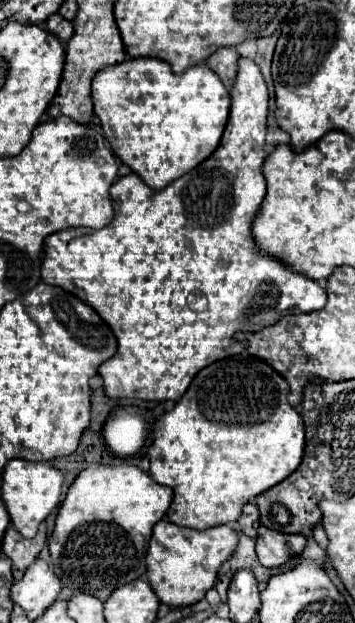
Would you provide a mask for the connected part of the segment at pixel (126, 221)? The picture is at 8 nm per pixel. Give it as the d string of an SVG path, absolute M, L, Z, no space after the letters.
M242 58L238 64L238 76L236 76L236 84L230 92L232 96L232 108L230 108L230 118L224 130L224 136L218 144L218 148L214 150L214 154L204 160L202 164L198 164L194 170L190 170L188 174L184 174L182 178L174 180L172 184L168 184L162 190L152 190L150 186L146 186L146 182L136 176L134 172L130 172L128 176L118 178L112 188L110 188L110 196L114 202L114 210L116 216L114 220L100 228L100 230L90 230L90 228L68 228L62 230L58 234L50 234L44 242L44 258L42 258L42 280L46 284L54 284L54 286L62 286L66 292L72 292L74 296L78 296L80 300L84 300L86 304L92 304L94 308L98 308L98 314L110 324L116 340L118 340L118 352L106 360L100 368L98 374L104 380L104 390L110 398L140 398L140 400L178 400L186 388L190 386L192 378L206 366L210 366L212 362L222 360L242 354L246 350L246 344L234 339L234 334L238 330L258 330L262 326L270 326L274 322L278 322L282 316L286 314L302 314L302 312L314 312L314 310L322 310L328 294L326 288L320 286L316 280L302 276L300 272L294 272L292 268L288 268L282 260L264 254L258 246L256 240L252 236L252 220L264 200L266 194L266 178L262 174L262 164L266 160L266 120L268 120L268 88L266 82L262 78L260 68L248 60Z

